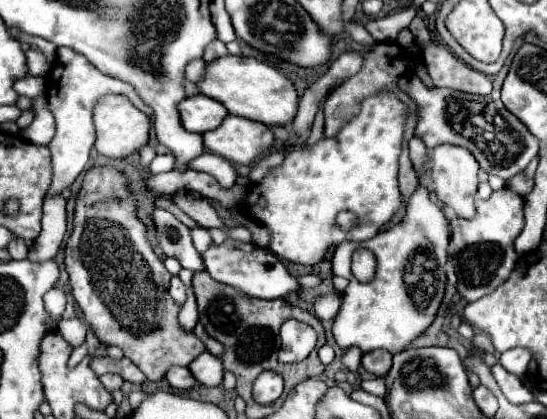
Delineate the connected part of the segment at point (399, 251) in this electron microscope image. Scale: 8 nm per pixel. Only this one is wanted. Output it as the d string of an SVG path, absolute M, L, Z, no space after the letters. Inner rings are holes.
M418 185L409 198L406 216L390 230L364 240L342 242L332 256L332 274L350 280L342 294L342 308L334 320L332 334L340 348L358 346L362 352L384 348L392 354L402 352L418 336L422 336L434 322L444 298L446 286L446 250L448 250L448 220L442 208L431 198L431 191ZM356 248L368 248L376 256L376 274L370 282L358 282L350 272L350 254ZM410 262L410 290L404 274Z

